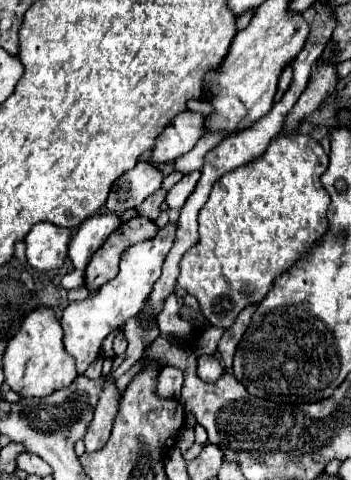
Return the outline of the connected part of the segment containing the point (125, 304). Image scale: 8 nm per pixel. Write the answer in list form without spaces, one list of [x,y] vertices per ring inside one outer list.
[[[168,223],[164,229],[160,229],[156,233],[154,239],[132,245],[122,261],[120,261],[120,273],[108,281],[98,293],[86,297],[84,301],[74,301],[70,303],[64,313],[62,313],[62,329],[64,329],[64,347],[66,351],[76,359],[76,369],[80,375],[84,375],[84,371],[88,369],[88,365],[98,359],[100,355],[100,347],[102,341],[116,329],[122,329],[124,323],[138,315],[138,311],[142,309],[146,297],[152,291],[152,285],[156,283],[156,279],[160,277],[162,271],[162,263],[168,255],[168,251],[172,249],[174,243],[174,235],[176,235],[178,223]]]

